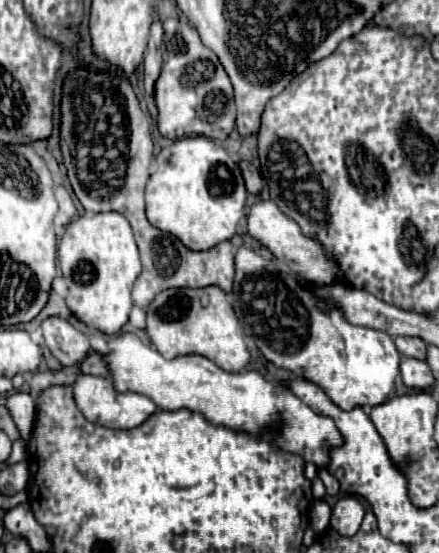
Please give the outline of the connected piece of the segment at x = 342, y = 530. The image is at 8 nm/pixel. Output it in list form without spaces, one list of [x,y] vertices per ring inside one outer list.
[[[341,497],[333,507],[331,527],[343,537],[351,537],[359,531],[363,515],[365,509],[357,497]]]

